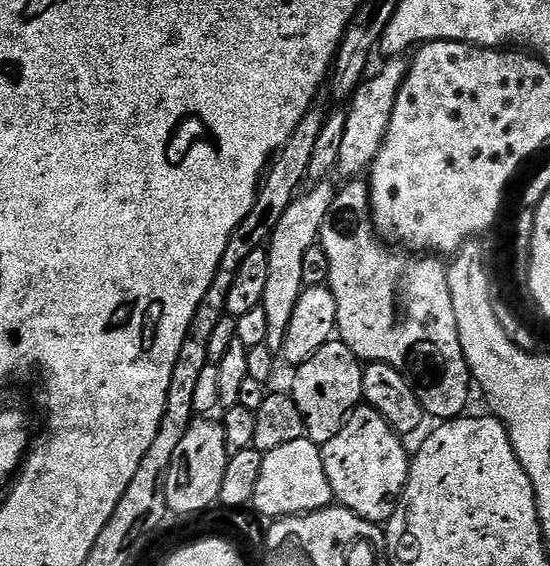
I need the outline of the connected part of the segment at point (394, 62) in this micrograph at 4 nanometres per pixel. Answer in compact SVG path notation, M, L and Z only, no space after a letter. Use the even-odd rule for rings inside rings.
M390 58L385 61L386 65L379 70L378 73L367 75L366 79L363 80L362 85L354 92L354 95L350 97L348 101L348 107L345 109L346 121L344 122L344 136L340 138L339 154L338 154L338 167L336 169L337 175L340 174L342 178L358 178L363 175L369 169L370 163L376 158L376 154L380 154L380 146L384 142L384 134L386 133L386 127L390 121L390 107L394 105L394 95L398 92L398 85L402 83L403 76L406 75L406 69L408 67L407 61L402 58Z

